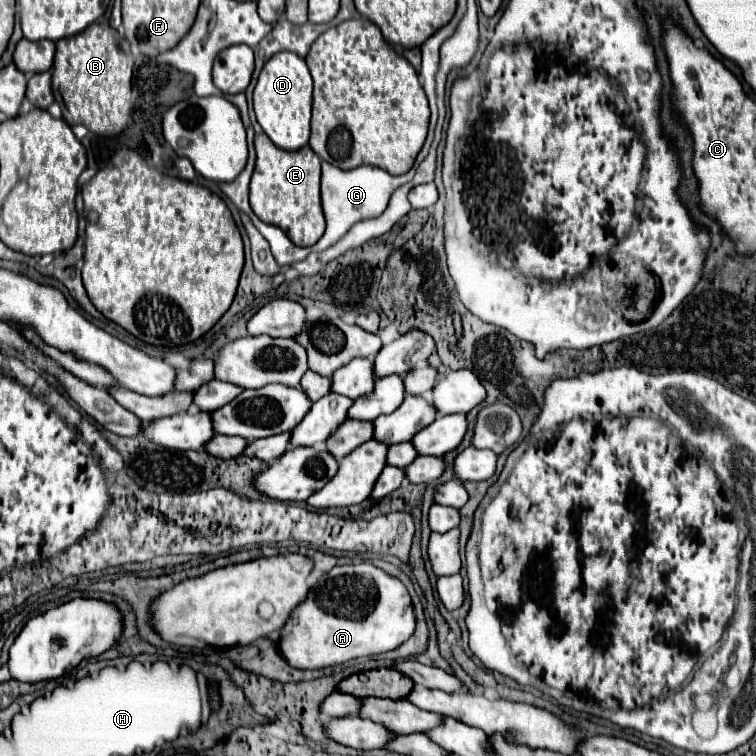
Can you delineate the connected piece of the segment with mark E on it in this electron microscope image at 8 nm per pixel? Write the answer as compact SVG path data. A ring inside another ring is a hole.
M265 134L255 136L257 164L251 178L251 208L267 224L275 224L287 232L297 246L313 246L325 232L325 218L319 196L321 160L309 148L297 152L277 150Z

